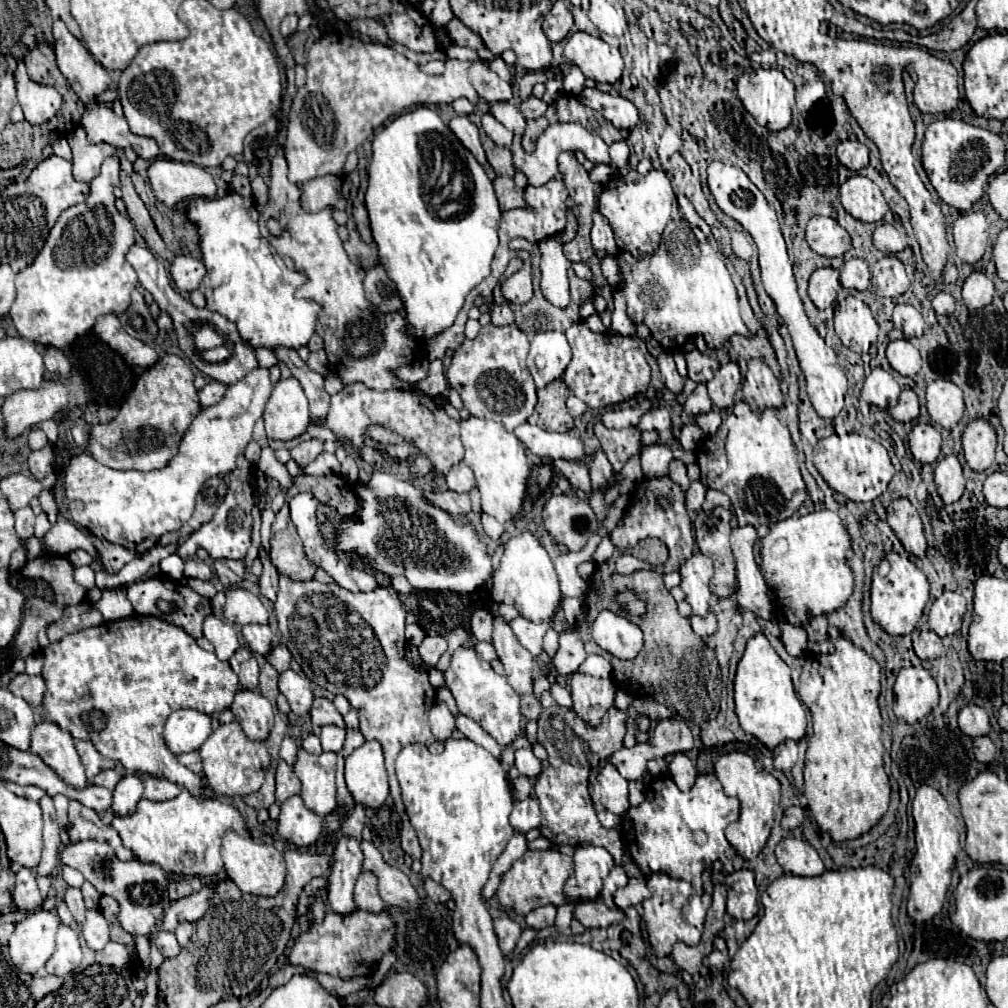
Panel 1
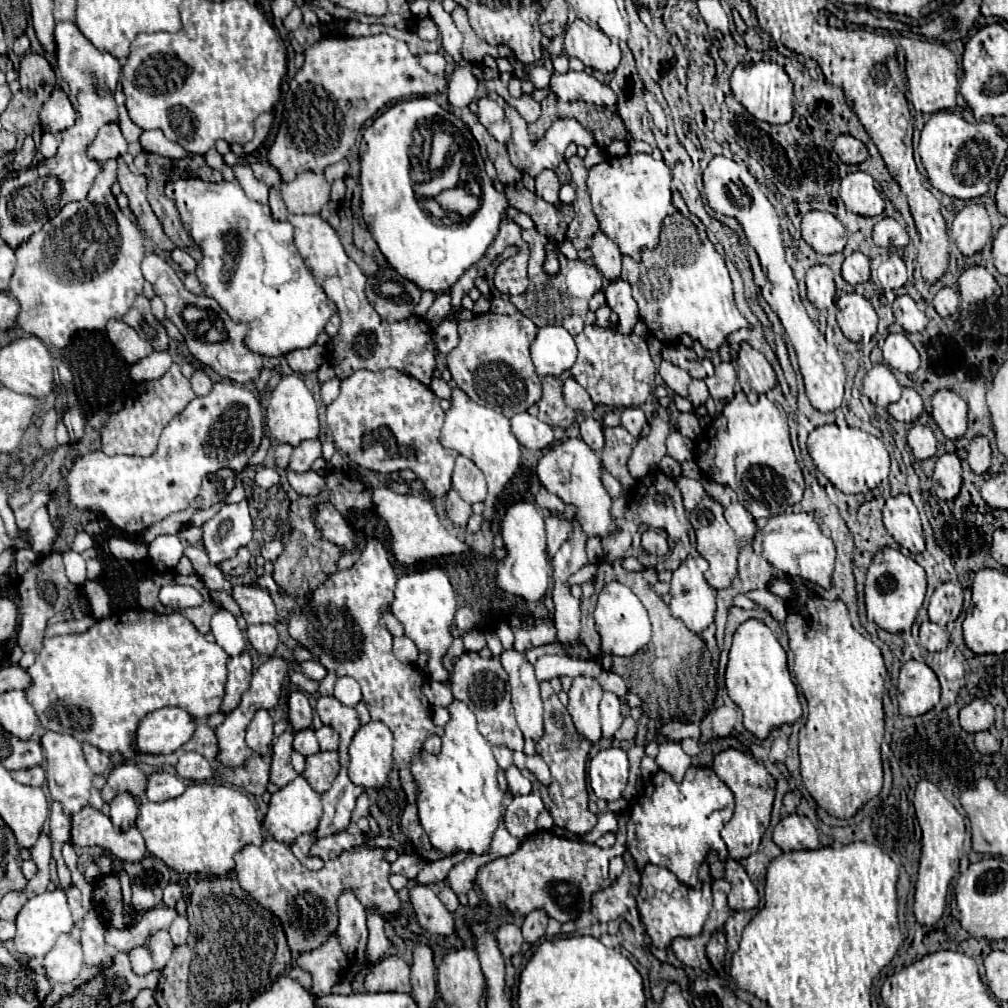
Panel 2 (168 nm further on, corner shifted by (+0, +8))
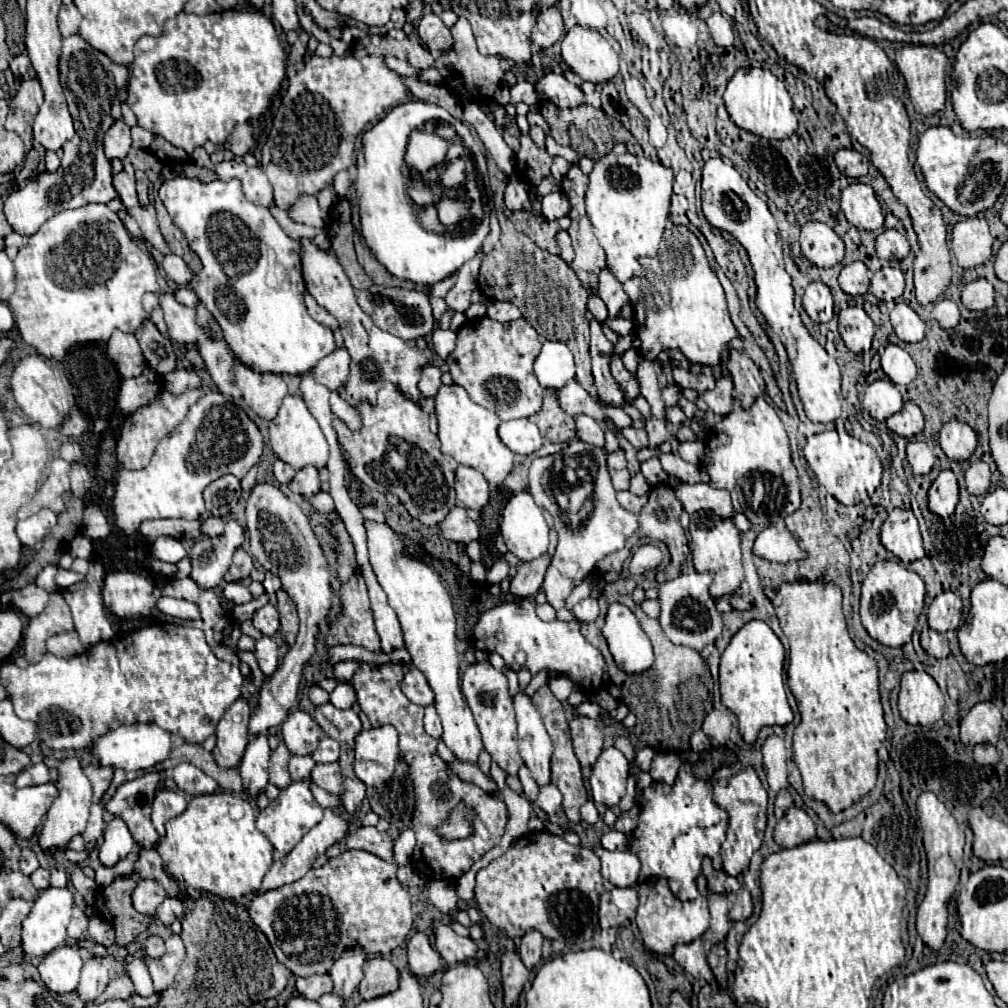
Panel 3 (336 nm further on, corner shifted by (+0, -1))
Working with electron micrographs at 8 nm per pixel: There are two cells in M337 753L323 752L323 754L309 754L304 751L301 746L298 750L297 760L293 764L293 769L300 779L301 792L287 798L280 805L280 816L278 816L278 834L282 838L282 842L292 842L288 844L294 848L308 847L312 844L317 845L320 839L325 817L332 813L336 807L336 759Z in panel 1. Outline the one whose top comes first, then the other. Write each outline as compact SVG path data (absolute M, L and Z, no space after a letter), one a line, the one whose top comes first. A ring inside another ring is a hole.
M301 746L293 769L300 779L300 796L306 808L319 816L329 816L336 807L337 753L309 754Z
M298 794L287 798L280 805L280 816L278 816L278 834L282 838L282 842L292 842L288 844L294 848L308 847L312 844L317 845L317 840L320 839L323 826L325 824L325 817L319 816L318 813L312 812L309 808L306 808L302 797Z

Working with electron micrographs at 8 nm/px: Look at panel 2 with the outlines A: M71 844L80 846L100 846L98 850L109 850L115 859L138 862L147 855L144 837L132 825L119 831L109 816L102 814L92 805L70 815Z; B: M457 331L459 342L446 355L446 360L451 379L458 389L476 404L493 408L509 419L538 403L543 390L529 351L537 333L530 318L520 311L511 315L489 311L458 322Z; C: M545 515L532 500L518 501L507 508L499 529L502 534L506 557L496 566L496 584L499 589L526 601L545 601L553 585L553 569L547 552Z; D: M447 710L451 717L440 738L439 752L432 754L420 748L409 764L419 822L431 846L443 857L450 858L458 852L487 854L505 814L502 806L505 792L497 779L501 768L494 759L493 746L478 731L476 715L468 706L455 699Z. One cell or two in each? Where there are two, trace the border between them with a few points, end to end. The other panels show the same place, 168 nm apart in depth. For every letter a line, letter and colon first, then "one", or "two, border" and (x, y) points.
A: one
B: one
C: one
D: one

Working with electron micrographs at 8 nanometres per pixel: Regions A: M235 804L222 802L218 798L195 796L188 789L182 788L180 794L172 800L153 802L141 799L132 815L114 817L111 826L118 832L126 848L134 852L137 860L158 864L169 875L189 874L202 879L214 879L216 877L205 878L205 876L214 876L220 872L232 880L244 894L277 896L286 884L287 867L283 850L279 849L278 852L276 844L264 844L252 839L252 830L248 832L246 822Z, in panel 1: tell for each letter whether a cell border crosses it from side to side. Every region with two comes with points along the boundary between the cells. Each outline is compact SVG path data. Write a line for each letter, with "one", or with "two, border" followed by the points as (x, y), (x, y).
A: two, border (251, 838), (243, 837), (231, 830), (222, 839), (220, 854), (223, 861), (223, 872)

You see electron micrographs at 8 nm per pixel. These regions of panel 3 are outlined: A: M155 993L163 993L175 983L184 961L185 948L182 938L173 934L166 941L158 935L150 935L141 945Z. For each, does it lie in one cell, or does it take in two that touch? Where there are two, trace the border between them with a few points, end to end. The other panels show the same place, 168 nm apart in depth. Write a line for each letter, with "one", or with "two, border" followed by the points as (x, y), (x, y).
A: two, border (165, 941), (164, 951), (158, 958), (146, 958)

